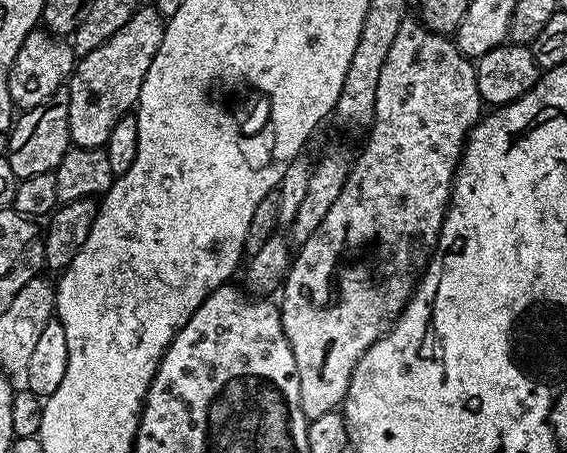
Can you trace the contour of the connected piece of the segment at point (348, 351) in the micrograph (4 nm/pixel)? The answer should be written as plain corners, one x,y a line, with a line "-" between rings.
408,19
401,23
401,29
397,31
397,39
393,39
393,47
389,47
389,55
385,59
385,67
381,67
381,79
377,83
377,103
375,104
375,118
371,121
371,128
369,136
371,138
367,141
367,146
363,149
363,154
360,157
354,158
351,166
351,174
349,179
345,179
345,187
341,187
341,195
337,195
336,201
333,202
333,207
329,207
329,212
325,214
325,219
321,223
321,227
317,227
317,231
313,231
313,235
309,235
307,242
298,246
297,252
294,254
291,262
291,269
287,272
287,279
284,281
281,288
281,316
283,318
283,330
289,339
289,347
293,351
293,360
297,363
297,379
301,383
301,411
305,411
308,421
317,419
326,413
334,413
342,406
343,400
347,397
347,392
351,386
351,376
353,375
353,367
357,367
357,363
365,355
365,351
369,347
373,347
373,343
377,343
377,339
384,337
390,329
395,326
395,320
403,313
403,308
407,305
407,300
411,294
415,292
416,285
419,284
419,278
422,277
423,272
427,270
427,264
431,261
431,254
435,252
436,245
439,244
439,232
443,226
443,220
447,214
447,207
451,203
451,188
455,182
455,173
459,170
459,161
463,157
463,147
467,140
467,136
471,134
471,130
479,124
481,120
481,112
479,108
484,108
485,102
480,99
477,91
477,75
475,74
475,65
472,58
467,57
461,52
450,36
442,33
434,33
432,29
427,28
426,25
420,23
418,20

